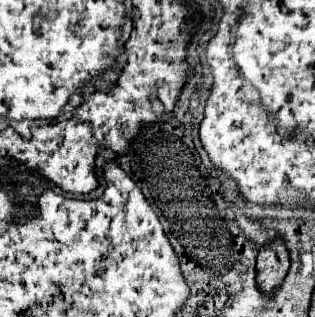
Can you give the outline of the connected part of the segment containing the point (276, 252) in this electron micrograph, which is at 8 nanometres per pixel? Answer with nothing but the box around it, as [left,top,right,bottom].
[256,239,290,295]

